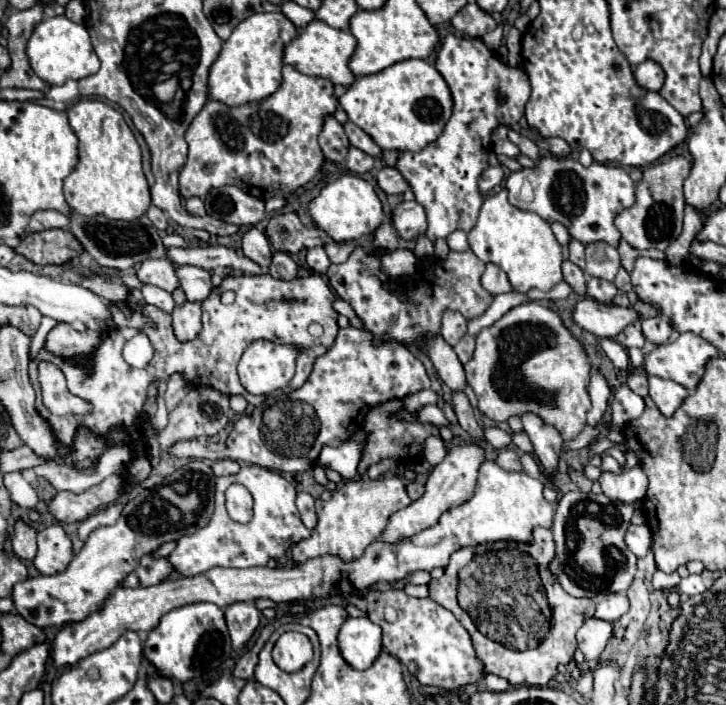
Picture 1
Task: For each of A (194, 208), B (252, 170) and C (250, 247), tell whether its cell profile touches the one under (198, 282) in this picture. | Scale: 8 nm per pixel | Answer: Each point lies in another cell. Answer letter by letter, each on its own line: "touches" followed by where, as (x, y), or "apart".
A: apart
B: apart
C: apart

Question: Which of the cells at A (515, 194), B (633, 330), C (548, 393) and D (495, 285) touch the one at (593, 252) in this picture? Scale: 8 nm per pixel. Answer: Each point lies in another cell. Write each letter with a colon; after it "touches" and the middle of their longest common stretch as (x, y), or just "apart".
A: touches (603, 241)
B: apart
C: apart
D: apart

